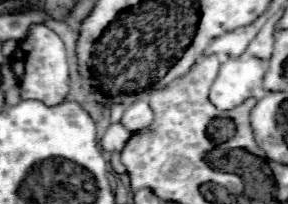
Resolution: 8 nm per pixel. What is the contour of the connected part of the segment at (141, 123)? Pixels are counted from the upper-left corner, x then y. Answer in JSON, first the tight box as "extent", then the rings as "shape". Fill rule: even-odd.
{"extent":[121,99,153,133],"shape":[[[145,99],[135,101],[133,105],[129,105],[125,109],[123,119],[121,119],[121,123],[133,133],[147,127],[147,125],[151,125],[151,121],[153,121],[153,111],[151,111],[151,107],[149,107],[149,103]]]}

